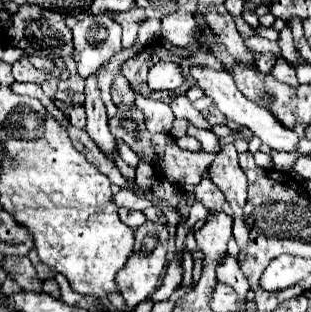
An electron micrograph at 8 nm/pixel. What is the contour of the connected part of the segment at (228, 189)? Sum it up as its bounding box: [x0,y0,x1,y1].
[207,143,249,249]

